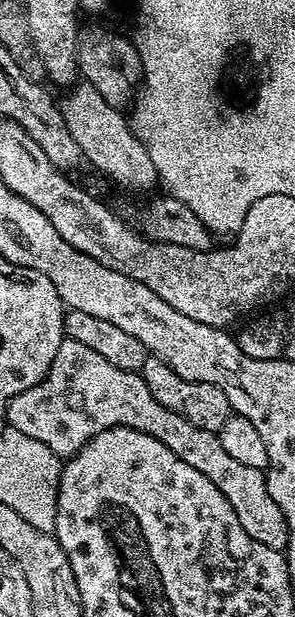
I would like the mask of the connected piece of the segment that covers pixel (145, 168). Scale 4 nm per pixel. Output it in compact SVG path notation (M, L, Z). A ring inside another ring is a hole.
M82 80L76 81L66 91L67 94L59 102L59 111L63 113L65 128L69 128L69 136L77 140L77 148L81 148L84 159L92 162L107 178L112 178L119 186L127 190L151 190L157 186L155 165L149 160L147 149L135 137L128 119L123 118L116 107L110 106L93 88L93 84Z

